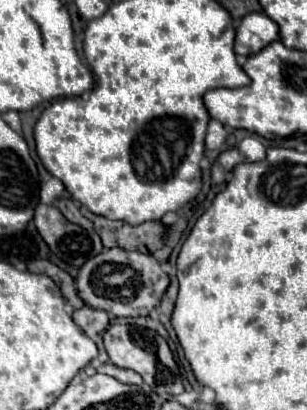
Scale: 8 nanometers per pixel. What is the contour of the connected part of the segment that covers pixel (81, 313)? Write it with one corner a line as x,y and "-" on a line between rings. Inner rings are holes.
94,307
76,309
72,313
72,317
86,331
86,335
90,335
90,337
96,337
98,331
106,331
106,327
110,325
110,315
102,309
94,309

